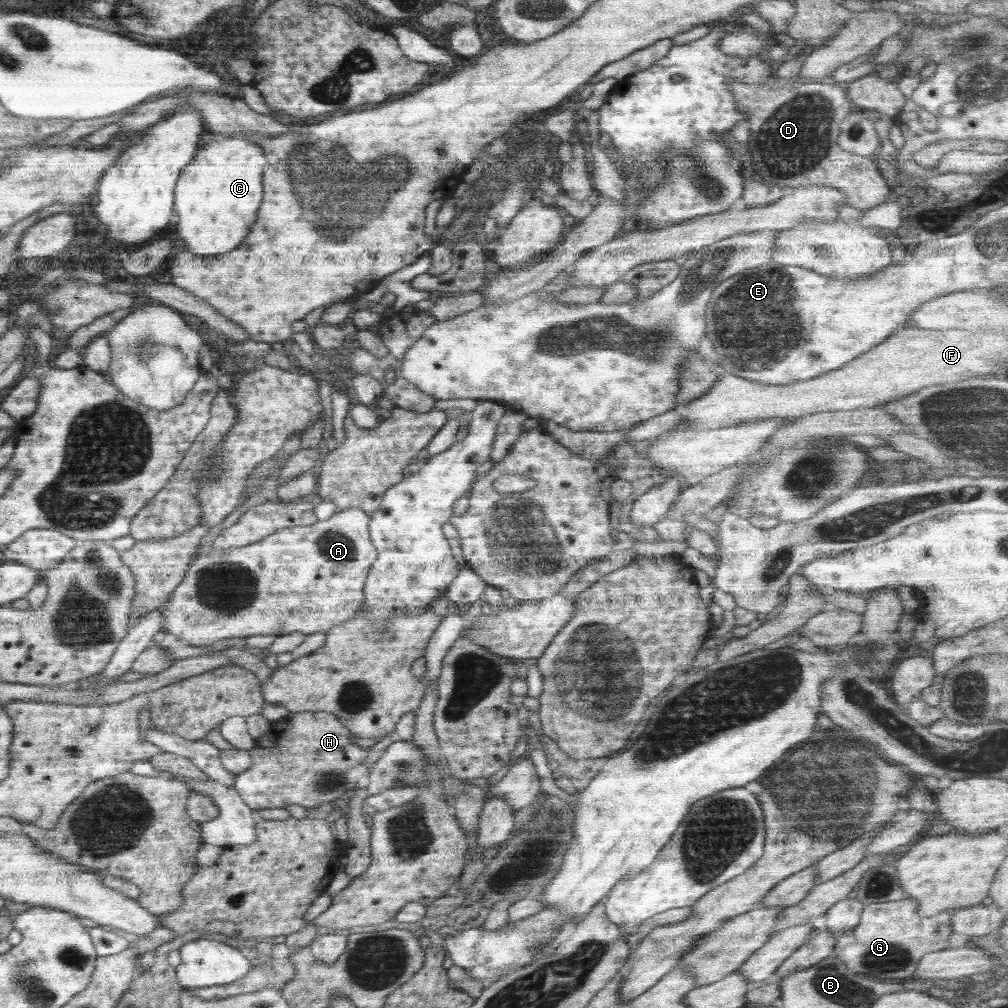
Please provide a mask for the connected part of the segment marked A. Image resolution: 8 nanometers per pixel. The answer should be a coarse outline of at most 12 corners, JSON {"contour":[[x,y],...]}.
{"contour":[[361,508],[198,549],[161,629],[326,634],[377,550]]}

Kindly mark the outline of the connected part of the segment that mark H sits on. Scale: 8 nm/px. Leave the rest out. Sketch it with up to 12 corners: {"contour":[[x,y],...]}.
{"contour":[[288,712],[232,786],[251,809],[354,792],[370,748],[332,714]]}

